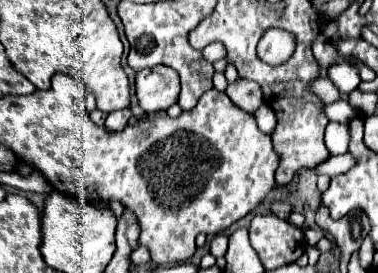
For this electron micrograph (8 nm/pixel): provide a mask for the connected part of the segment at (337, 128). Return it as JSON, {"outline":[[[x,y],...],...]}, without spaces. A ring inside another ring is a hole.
{"outline":[[[330,121],[326,127],[326,147],[330,149],[330,153],[332,155],[346,153],[348,143],[350,143],[350,127]]]}

